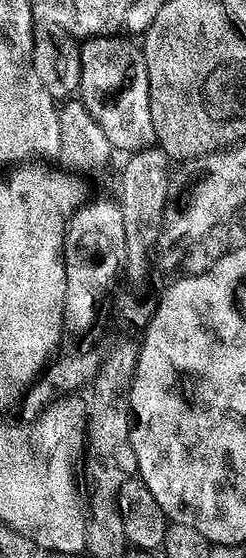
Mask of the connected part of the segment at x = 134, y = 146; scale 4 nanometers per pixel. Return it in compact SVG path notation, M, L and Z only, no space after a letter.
M117 34L97 35L79 46L80 81L77 94L115 152L147 151L156 143L148 93L148 69L144 65L141 46L129 38L118 38L122 37Z

